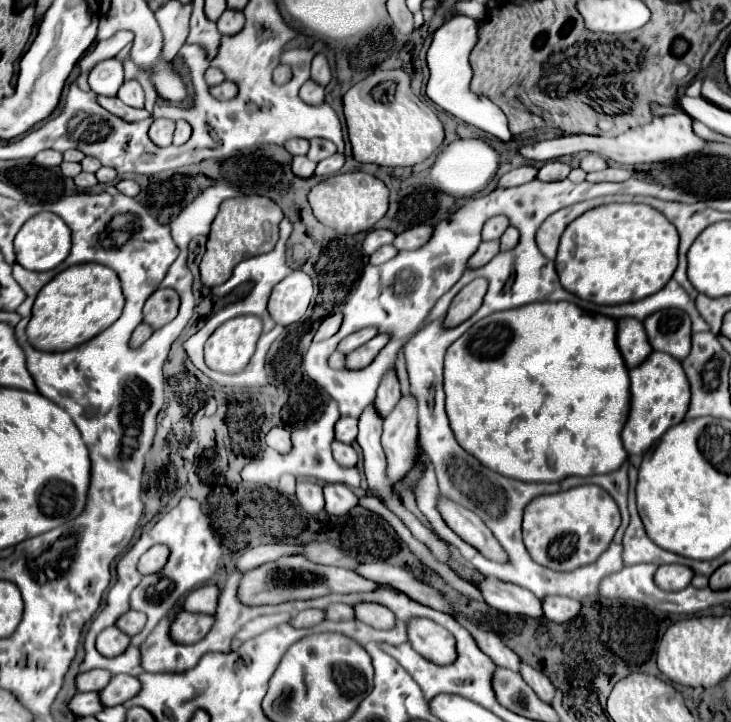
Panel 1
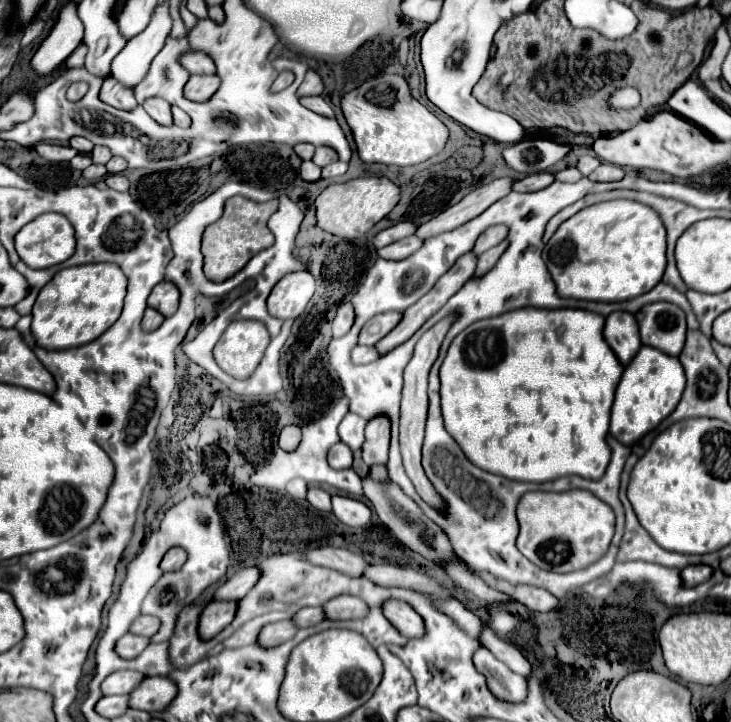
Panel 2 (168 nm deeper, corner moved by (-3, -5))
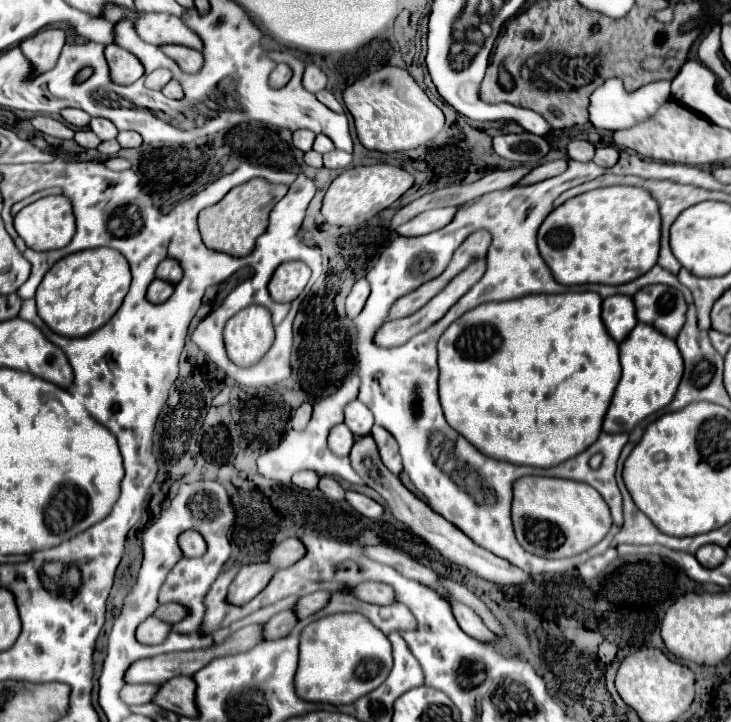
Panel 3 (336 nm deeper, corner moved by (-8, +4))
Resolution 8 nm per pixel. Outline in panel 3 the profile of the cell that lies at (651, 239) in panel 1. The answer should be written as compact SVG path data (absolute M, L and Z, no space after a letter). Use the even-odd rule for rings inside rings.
M616 185L588 191L554 209L538 231L538 249L562 285L622 285L658 263L660 233L662 217L656 199L646 189Z

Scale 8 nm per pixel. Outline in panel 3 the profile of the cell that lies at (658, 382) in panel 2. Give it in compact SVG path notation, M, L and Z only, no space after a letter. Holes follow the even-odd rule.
M638 323L628 339L620 343L620 363L622 379L604 419L602 429L606 433L630 433L642 419L666 407L678 389L680 375L684 373L684 361L676 341L660 335L660 331L644 323Z

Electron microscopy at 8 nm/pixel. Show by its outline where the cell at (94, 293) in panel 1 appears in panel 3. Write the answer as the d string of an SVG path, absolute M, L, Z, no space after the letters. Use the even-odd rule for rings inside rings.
M108 247L86 249L60 259L42 279L36 291L40 319L58 335L84 337L104 327L120 309L130 287L128 261Z

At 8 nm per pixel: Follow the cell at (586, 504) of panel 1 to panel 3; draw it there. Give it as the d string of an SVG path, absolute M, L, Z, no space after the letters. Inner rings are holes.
M522 477L514 483L512 521L518 543L546 559L564 559L588 551L612 527L610 507L590 485L556 477Z

